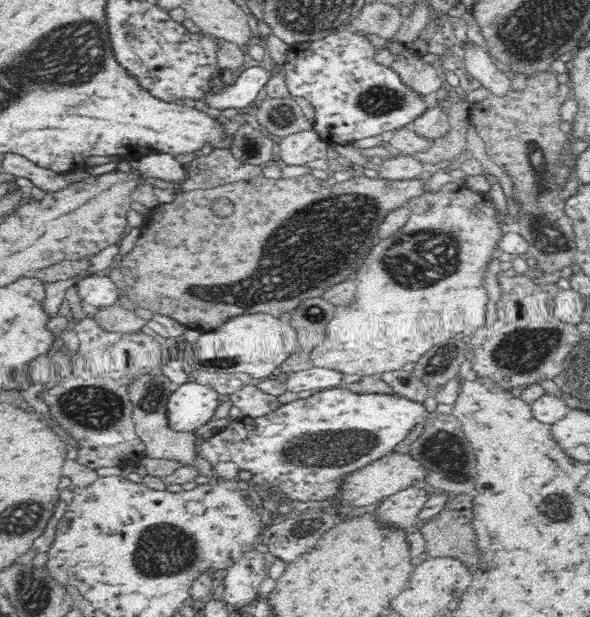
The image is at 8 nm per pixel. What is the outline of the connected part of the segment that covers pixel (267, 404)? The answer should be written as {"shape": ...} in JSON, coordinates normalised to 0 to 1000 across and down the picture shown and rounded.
{"shape":[[[431,619],[388,640],[388,648],[395,653],[395,660],[405,660],[410,665],[414,676],[429,679],[456,673],[456,669],[476,658],[469,643],[436,634]]]}

